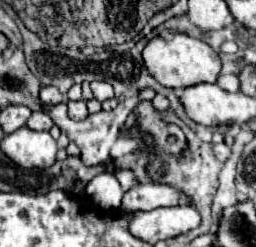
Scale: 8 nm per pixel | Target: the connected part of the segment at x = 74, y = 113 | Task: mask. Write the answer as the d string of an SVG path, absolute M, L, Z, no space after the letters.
M80 100L80 102L68 102L68 116L72 120L84 120L88 116L86 102L84 100Z

